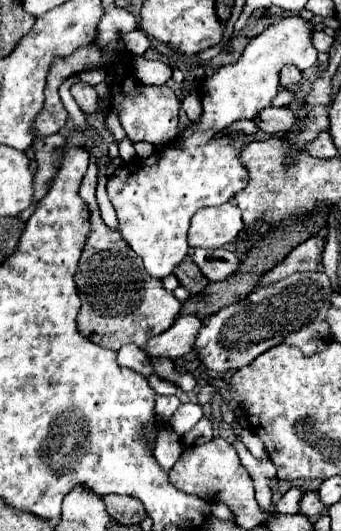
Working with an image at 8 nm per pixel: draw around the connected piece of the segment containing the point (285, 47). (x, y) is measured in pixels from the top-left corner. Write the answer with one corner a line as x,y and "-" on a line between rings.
280,17
266,31
256,35
234,65
220,67
212,77
206,77
200,87
202,115
190,123
176,141
168,143
164,151
156,151
142,163
130,163
130,169
120,169
116,177
108,179
107,194
114,205
119,223
119,233
130,247
144,259
144,267
154,277
166,277
188,255
188,227
192,215
208,205
222,205
248,185
248,171
240,161
240,149
234,147
226,129
238,119
254,119
260,109
270,107
272,97
280,91
278,73
282,65
295,65
304,71
316,65
318,51
312,47
312,23
302,17

